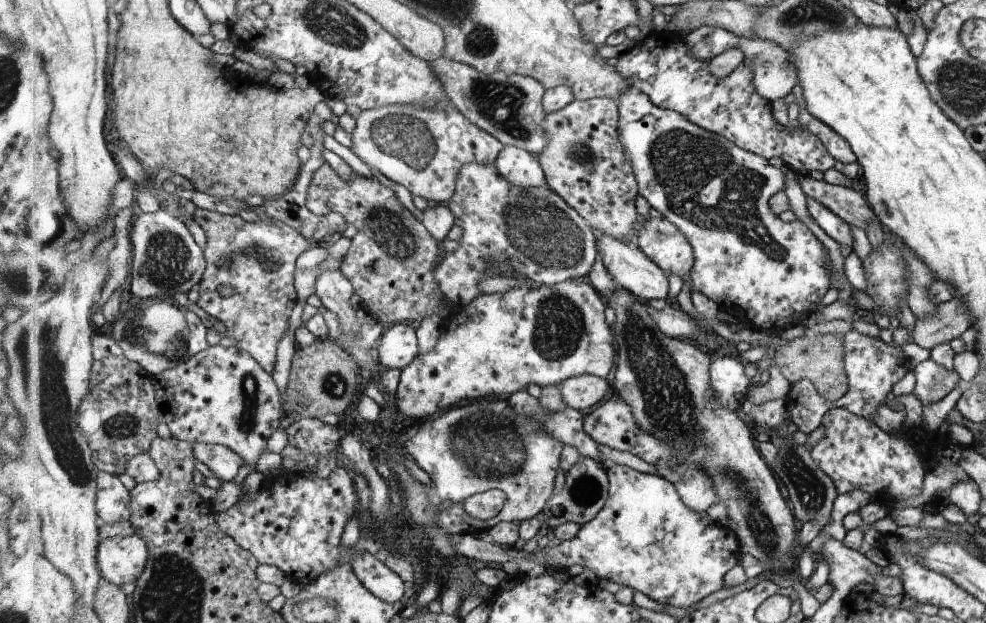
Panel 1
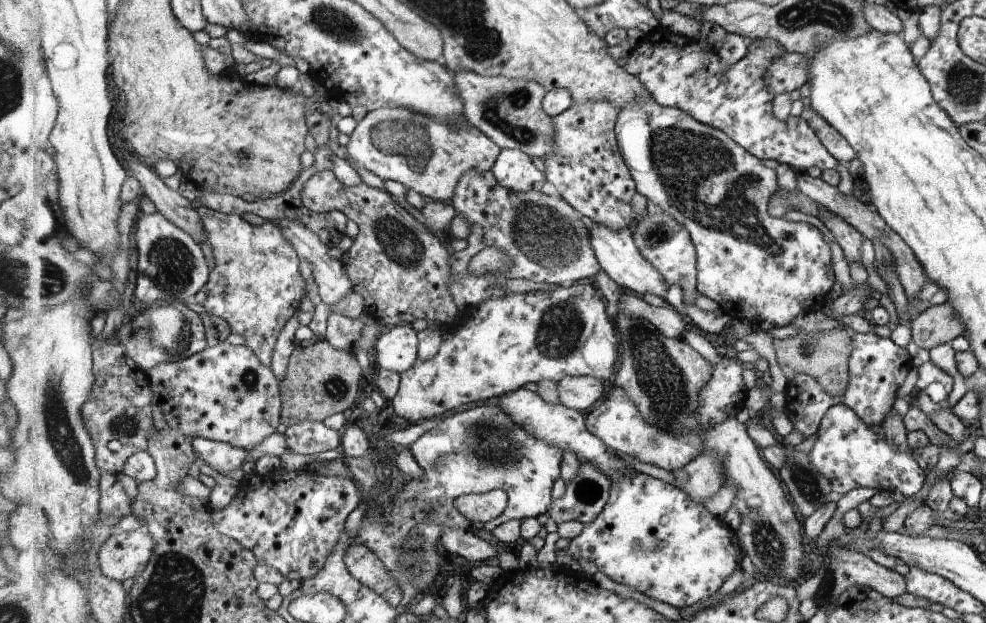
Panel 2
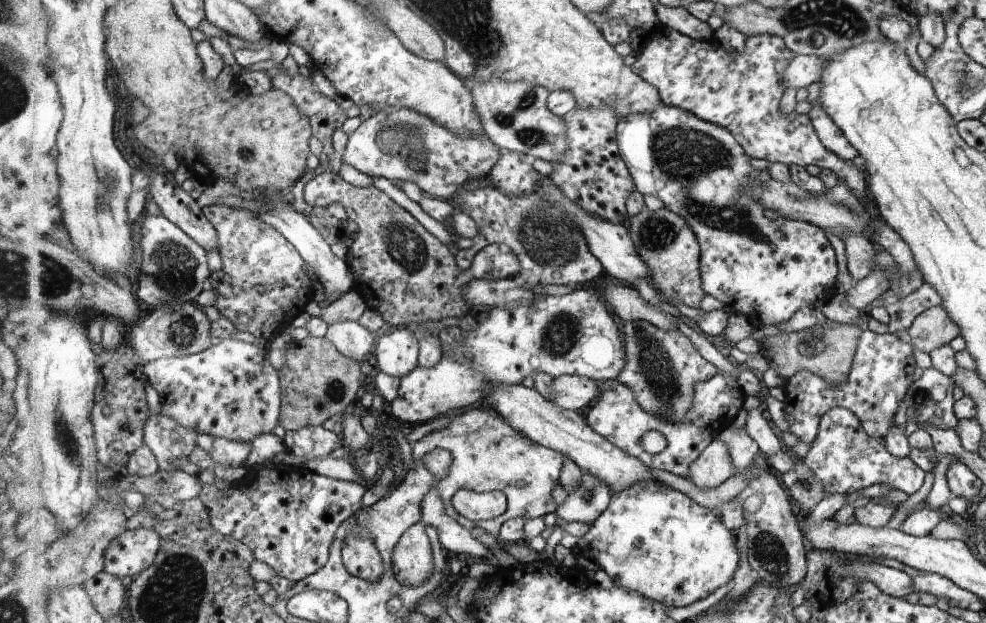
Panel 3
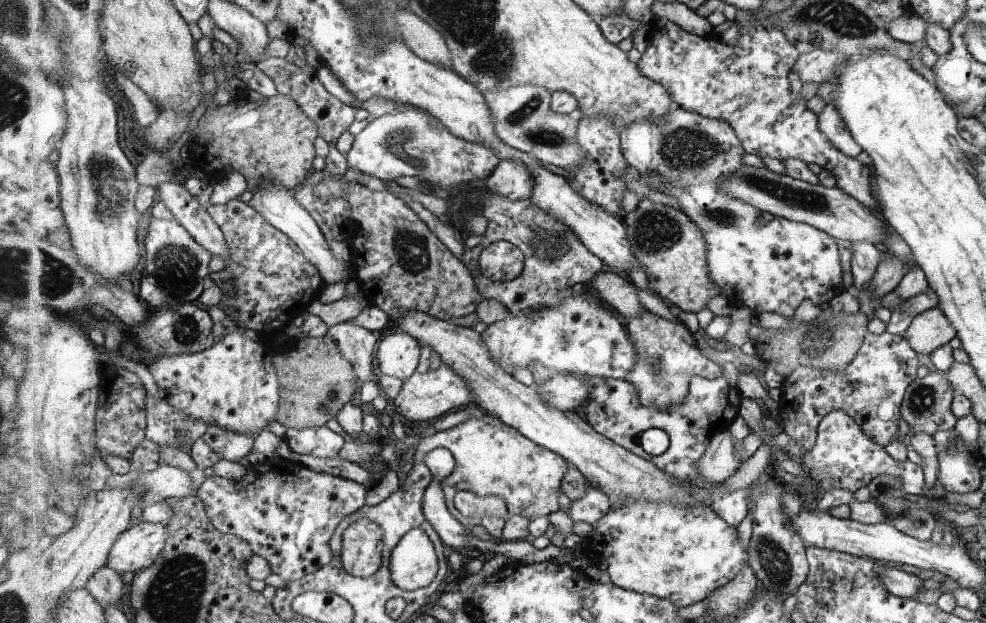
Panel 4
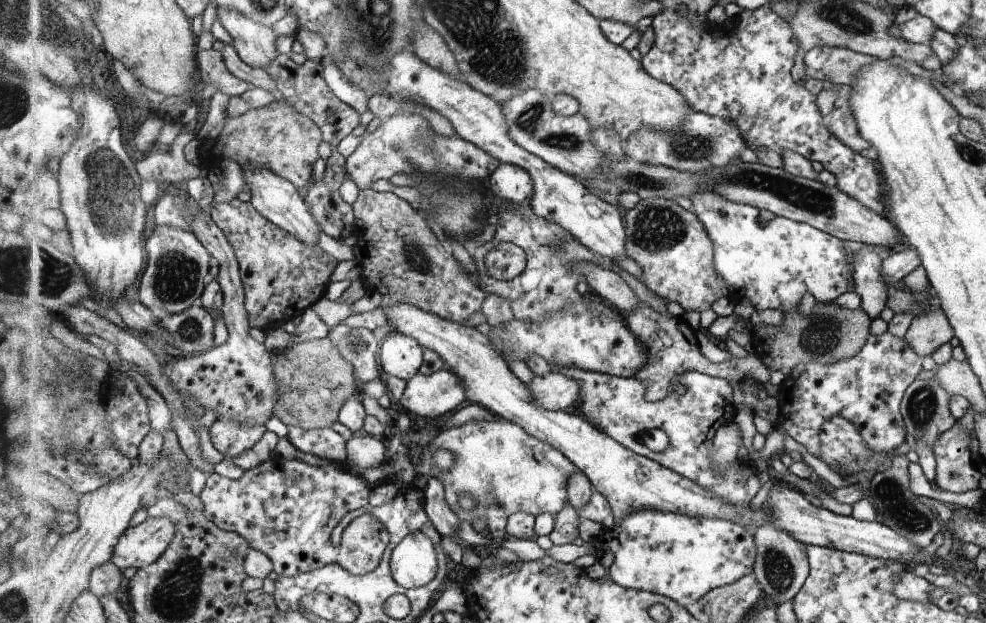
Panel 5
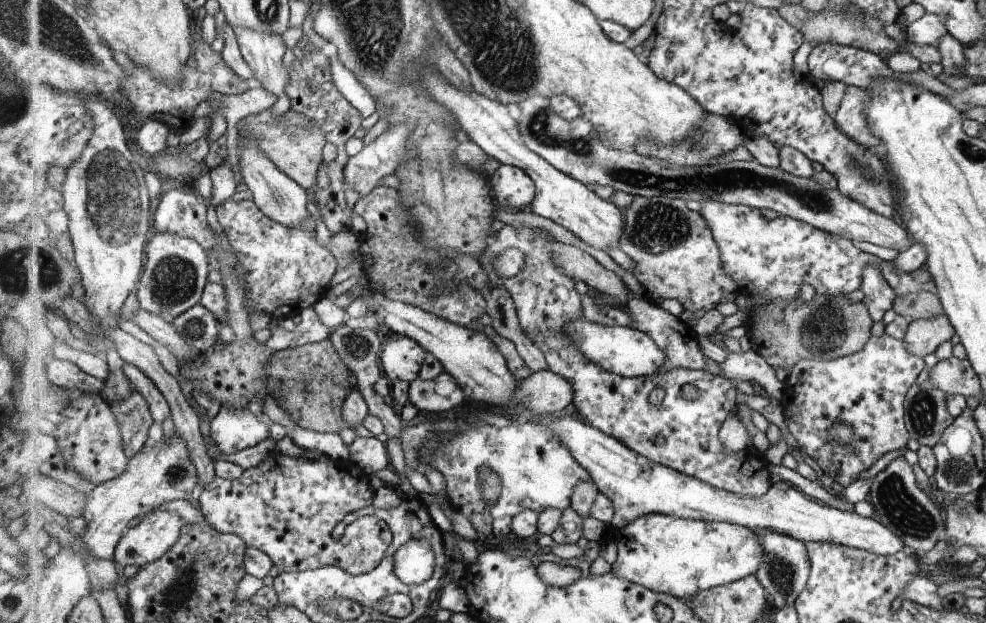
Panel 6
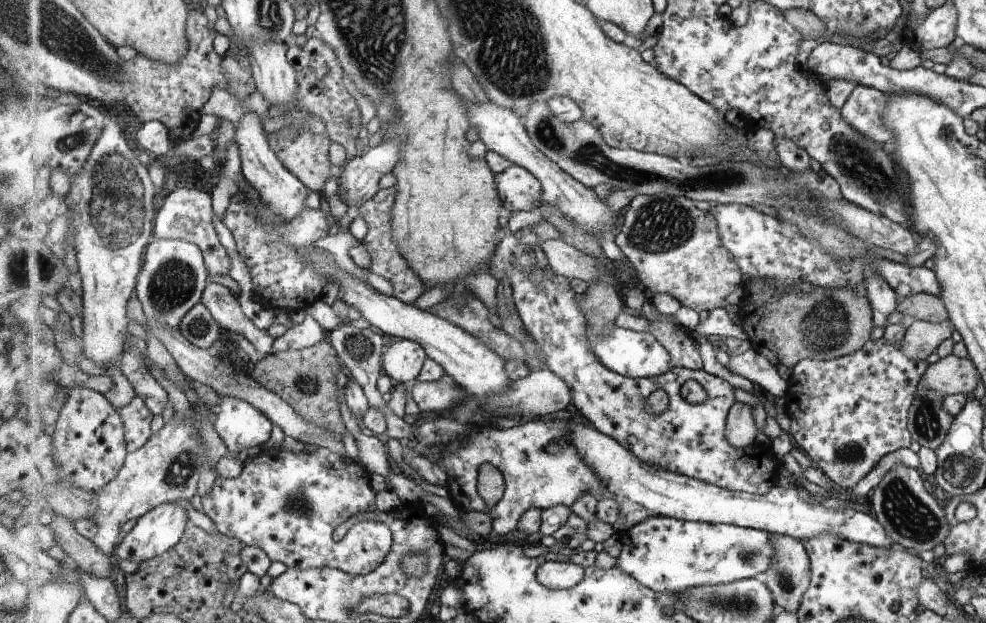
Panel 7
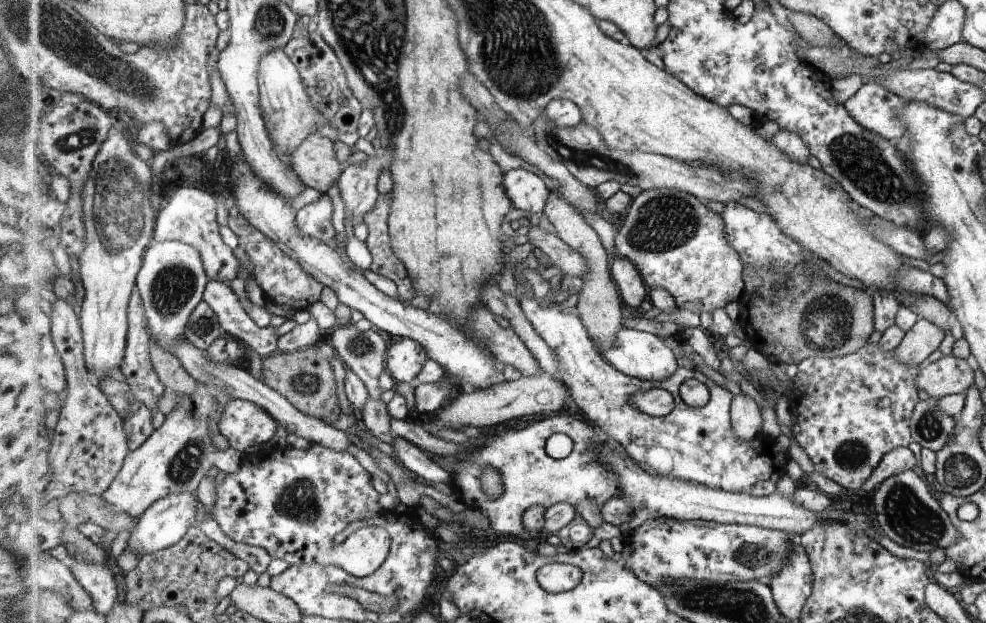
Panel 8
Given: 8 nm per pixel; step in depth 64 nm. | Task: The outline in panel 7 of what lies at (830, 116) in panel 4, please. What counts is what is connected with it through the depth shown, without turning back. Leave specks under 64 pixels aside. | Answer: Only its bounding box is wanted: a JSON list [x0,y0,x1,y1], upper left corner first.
[841,84,892,145]

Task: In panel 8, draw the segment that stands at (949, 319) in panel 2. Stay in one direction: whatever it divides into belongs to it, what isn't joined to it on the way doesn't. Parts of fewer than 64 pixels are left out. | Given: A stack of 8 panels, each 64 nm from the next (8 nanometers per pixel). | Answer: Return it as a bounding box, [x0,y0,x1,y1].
[893,319,944,366]

